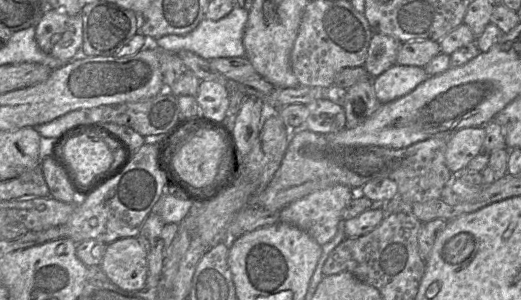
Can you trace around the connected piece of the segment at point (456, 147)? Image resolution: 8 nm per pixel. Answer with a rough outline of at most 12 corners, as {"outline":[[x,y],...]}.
{"outline":[[484,127],[447,137],[446,164],[453,174],[482,152]]}

